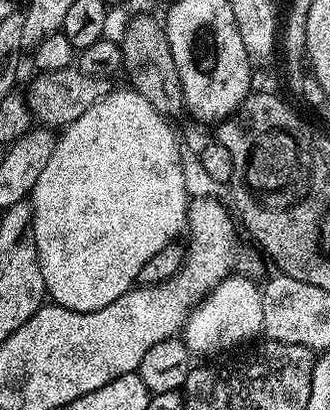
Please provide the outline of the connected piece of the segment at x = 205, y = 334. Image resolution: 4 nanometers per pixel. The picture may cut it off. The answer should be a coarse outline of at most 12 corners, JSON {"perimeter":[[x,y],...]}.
{"perimeter":[[228,275],[191,310],[181,339],[214,358],[263,333],[263,290]]}

